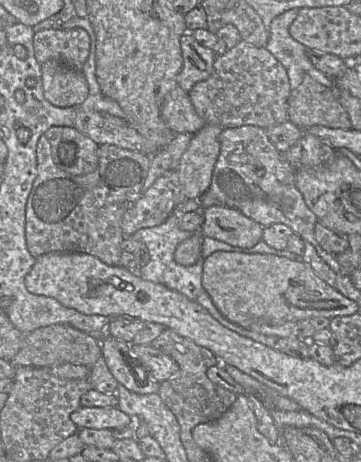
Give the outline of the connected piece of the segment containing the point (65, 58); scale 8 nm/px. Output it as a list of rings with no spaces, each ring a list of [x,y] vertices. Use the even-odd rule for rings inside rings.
[[[80,27],[45,29],[34,33],[33,47],[40,65],[57,60],[81,71],[89,55],[90,37]]]

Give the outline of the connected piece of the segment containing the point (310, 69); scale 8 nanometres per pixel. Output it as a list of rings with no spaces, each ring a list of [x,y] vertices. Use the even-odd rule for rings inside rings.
[[[301,8],[288,10],[272,20],[265,48],[286,69],[292,89],[301,85],[305,76],[310,76],[325,87],[333,87],[333,80],[314,67],[307,48],[289,33],[289,27],[297,17],[299,9]]]

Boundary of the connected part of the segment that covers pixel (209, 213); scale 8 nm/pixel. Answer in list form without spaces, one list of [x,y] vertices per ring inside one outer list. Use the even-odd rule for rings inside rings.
[[[220,205],[200,210],[204,236],[244,249],[255,246],[262,240],[263,227],[241,211]]]

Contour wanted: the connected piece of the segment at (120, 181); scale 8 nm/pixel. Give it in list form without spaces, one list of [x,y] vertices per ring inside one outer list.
[[[42,135],[37,144],[37,177],[26,206],[26,245],[34,258],[47,253],[86,253],[99,258],[107,265],[118,265],[120,243],[125,239],[122,221],[126,210],[144,194],[151,159],[139,152],[115,145],[97,147],[98,167],[86,175],[71,175],[54,163],[48,139]]]

